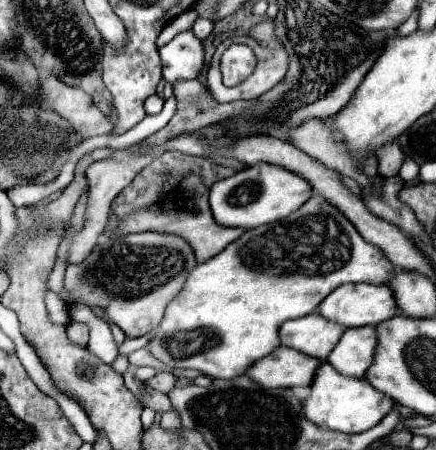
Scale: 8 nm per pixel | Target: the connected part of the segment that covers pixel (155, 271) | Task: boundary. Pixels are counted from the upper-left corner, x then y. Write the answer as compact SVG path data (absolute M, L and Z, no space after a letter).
M144 232L122 238L100 238L82 264L66 268L64 288L68 294L64 304L102 308L108 322L116 324L128 338L146 336L160 324L164 308L180 292L192 264L196 264L192 248L182 238L170 234Z

